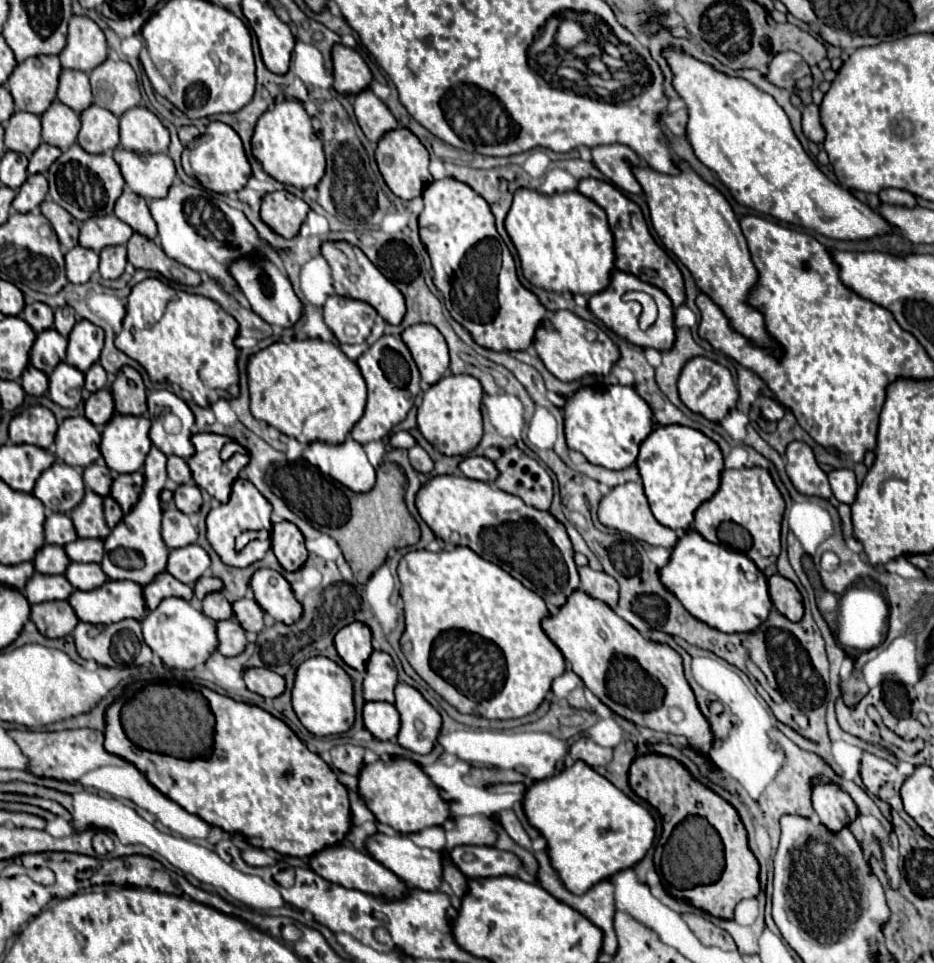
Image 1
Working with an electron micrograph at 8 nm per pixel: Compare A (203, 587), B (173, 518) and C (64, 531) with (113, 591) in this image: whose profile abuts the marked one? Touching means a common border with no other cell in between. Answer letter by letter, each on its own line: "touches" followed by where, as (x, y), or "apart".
A: apart
B: apart
C: apart

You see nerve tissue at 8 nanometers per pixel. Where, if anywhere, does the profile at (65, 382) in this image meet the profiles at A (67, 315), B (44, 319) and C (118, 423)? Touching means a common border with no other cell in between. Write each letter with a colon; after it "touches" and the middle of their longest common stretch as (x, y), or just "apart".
A: apart
B: apart
C: apart

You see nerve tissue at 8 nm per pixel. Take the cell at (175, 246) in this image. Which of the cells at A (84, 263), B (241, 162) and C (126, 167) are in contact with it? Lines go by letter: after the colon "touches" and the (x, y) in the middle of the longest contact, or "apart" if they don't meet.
A: apart
B: touches (210, 190)
C: touches (165, 193)

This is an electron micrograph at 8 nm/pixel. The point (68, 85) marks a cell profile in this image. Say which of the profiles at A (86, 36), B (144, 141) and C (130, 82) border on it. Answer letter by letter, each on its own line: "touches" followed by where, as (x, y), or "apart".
A: touches (76, 69)
B: apart
C: touches (90, 88)

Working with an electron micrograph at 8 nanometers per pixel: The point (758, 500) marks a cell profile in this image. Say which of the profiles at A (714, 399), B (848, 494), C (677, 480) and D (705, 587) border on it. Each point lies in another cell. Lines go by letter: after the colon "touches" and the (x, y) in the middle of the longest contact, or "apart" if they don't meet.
A: apart
B: apart
C: touches (708, 498)
D: touches (701, 535)

